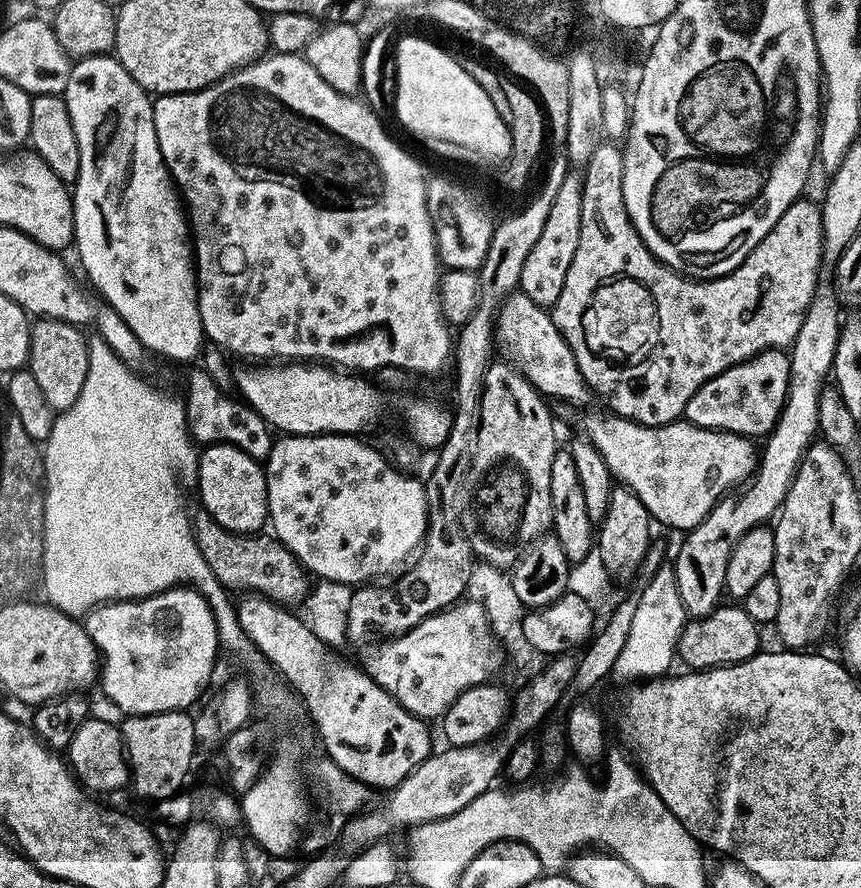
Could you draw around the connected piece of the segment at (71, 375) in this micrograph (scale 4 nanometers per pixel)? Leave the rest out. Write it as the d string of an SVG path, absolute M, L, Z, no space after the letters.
M37 319L31 325L31 350L28 352L28 371L34 374L47 404L54 412L68 409L77 401L89 373L88 340L77 325L61 320Z

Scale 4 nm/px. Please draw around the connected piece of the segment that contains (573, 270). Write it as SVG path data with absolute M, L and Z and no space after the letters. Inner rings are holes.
M601 142L597 149L594 150L593 156L590 158L588 164L585 164L582 168L582 179L584 182L584 189L582 190L582 234L578 238L578 250L574 254L574 262L570 262L570 270L566 273L566 282L562 286L562 294L558 294L558 302L552 305L550 311L552 314L552 320L558 326L558 330L566 338L566 342L570 346L570 350L574 354L574 358L578 362L578 368L582 370L582 378L587 382L589 389L593 393L596 392L609 404L611 411L615 415L622 416L626 420L632 420L636 424L645 424L651 428L657 428L663 424L670 424L679 421L681 417L685 415L687 410L687 403L690 402L690 398L694 397L696 391L699 390L703 384L708 380L715 378L716 375L722 374L728 368L735 366L738 363L742 363L744 360L750 359L752 356L758 355L762 351L768 349L791 349L792 344L798 338L798 332L802 330L802 324L808 313L808 308L812 304L813 295L816 293L816 287L820 281L820 268L823 267L823 254L824 254L824 214L819 203L811 204L807 198L801 198L796 200L788 209L786 214L782 214L782 218L774 226L774 230L770 230L770 234L766 234L766 238L762 238L762 242L758 244L751 251L751 254L744 260L741 267L736 268L735 271L725 276L719 276L713 280L693 280L691 276L684 276L681 272L676 272L673 268L668 268L654 255L653 252L648 249L646 242L642 242L642 238L638 234L638 230L632 225L632 219L630 214L626 210L624 205L624 199L622 198L622 174L624 173L624 153L615 143ZM610 280L612 284L616 282L636 282L632 284L632 288L644 288L648 292L648 296L652 298L654 306L656 306L656 312L658 312L658 328L662 328L664 332L660 334L660 346L656 346L656 356L652 356L650 362L642 362L638 358L638 366L630 368L626 366L626 362L620 362L618 356L612 356L614 352L608 348L608 346L590 346L588 342L588 334L586 334L586 316L590 312L582 312L582 308L586 308L586 304L592 304L592 302L598 302L598 300L590 300L592 294L596 294L596 290L602 290L604 294L604 288L598 288L598 286L610 286Z

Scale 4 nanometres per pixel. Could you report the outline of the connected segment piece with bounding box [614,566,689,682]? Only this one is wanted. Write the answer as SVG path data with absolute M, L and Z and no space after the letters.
M661 566L642 590L634 622L631 623L629 637L619 654L615 675L624 680L643 682L649 678L659 678L669 671L672 660L677 659L677 640L683 632L689 614L684 609L682 598L678 594L676 574L671 567Z

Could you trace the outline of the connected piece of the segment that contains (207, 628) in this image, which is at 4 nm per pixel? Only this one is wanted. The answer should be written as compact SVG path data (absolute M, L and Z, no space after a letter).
M177 586L167 588L165 592L158 592L155 596L146 596L143 600L122 600L109 602L92 609L86 616L86 627L90 638L96 644L96 651L102 657L102 667L98 677L99 687L104 687L104 692L129 716L152 715L162 711L185 711L191 709L191 704L204 692L204 687L212 680L212 671L216 668L216 652L220 648L220 633L216 630L216 619L202 593L191 586Z

